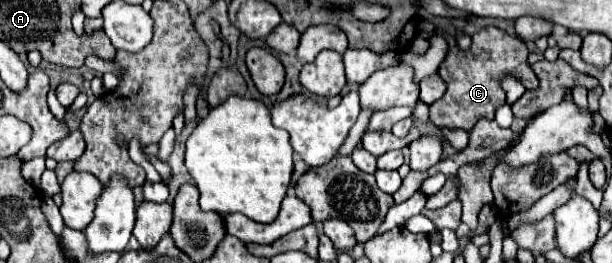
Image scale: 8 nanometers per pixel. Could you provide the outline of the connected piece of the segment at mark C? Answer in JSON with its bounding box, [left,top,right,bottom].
[431,26,539,130]

